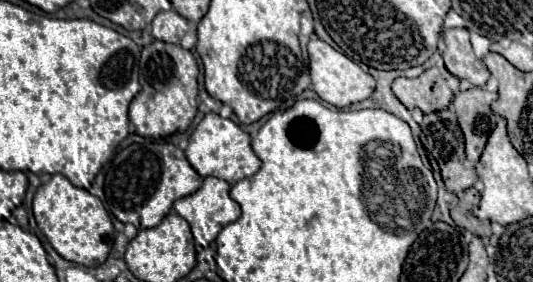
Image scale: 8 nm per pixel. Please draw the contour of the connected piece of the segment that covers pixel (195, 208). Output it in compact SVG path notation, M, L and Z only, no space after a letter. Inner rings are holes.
M206 177L202 187L196 193L182 197L174 203L174 211L188 221L194 241L202 247L208 247L228 223L232 223L240 217L240 205L230 199L230 185L218 177Z

